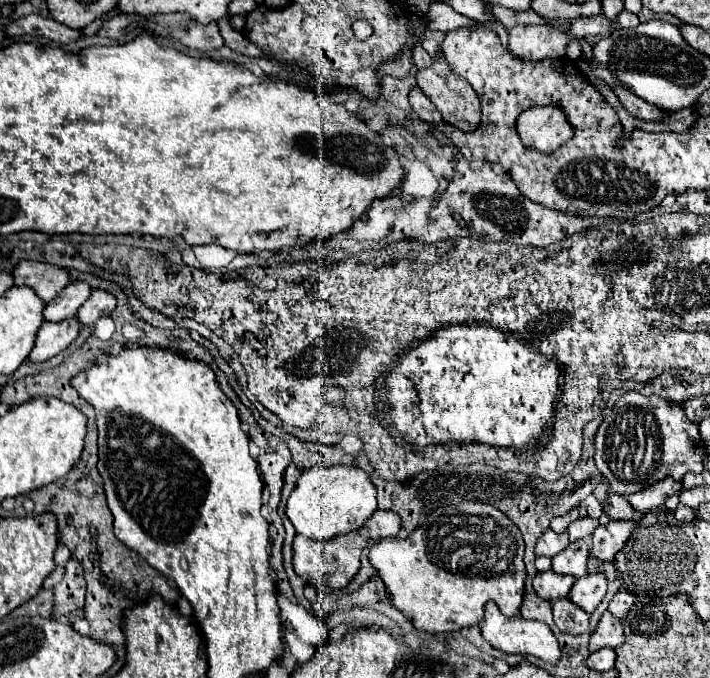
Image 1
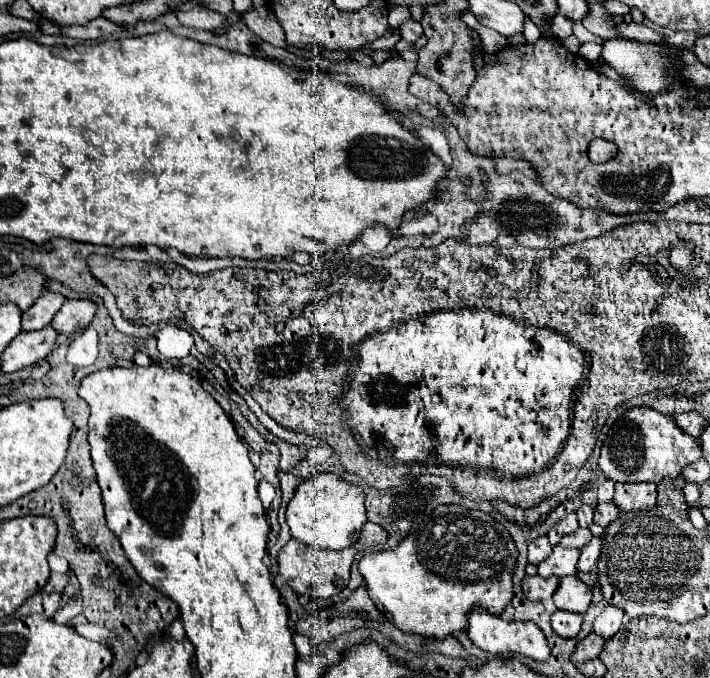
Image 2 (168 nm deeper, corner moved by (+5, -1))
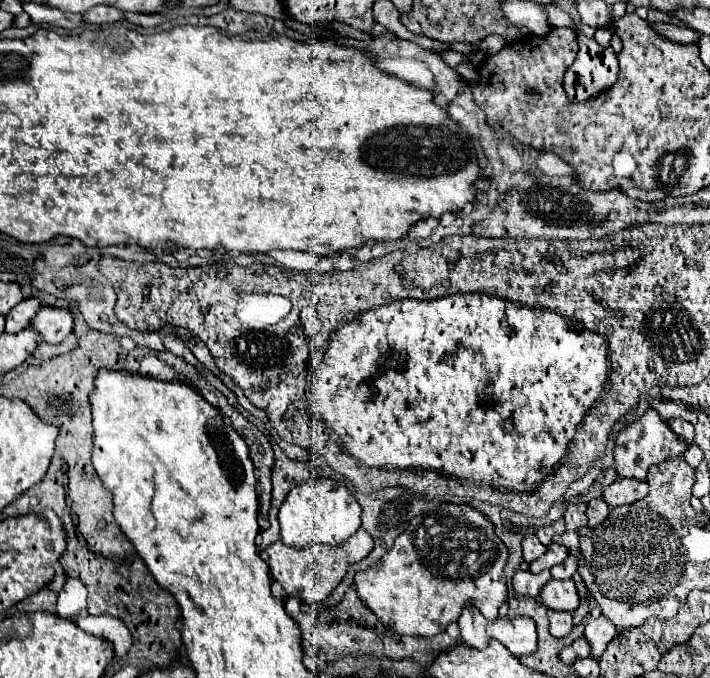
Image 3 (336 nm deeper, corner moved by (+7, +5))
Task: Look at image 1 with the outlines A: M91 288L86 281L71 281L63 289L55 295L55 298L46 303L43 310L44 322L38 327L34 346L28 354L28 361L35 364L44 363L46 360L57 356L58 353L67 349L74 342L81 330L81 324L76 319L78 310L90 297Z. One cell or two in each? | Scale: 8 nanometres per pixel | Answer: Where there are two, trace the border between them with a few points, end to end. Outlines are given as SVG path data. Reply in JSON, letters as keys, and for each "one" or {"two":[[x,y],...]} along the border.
{"A":{"two":[[75,317],[68,317],[53,322],[44,321]]}}

